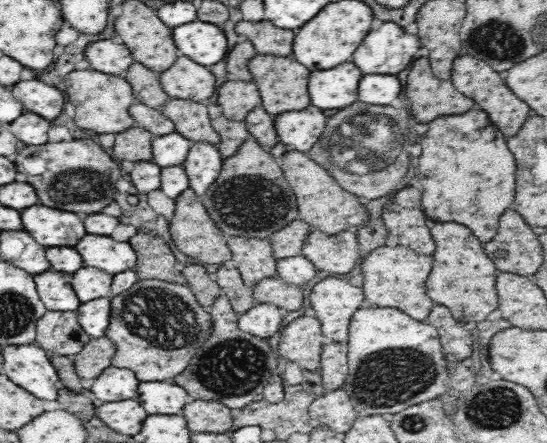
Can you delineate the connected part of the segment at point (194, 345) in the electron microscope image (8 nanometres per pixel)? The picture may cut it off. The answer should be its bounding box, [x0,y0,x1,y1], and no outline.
[104,279,213,382]

